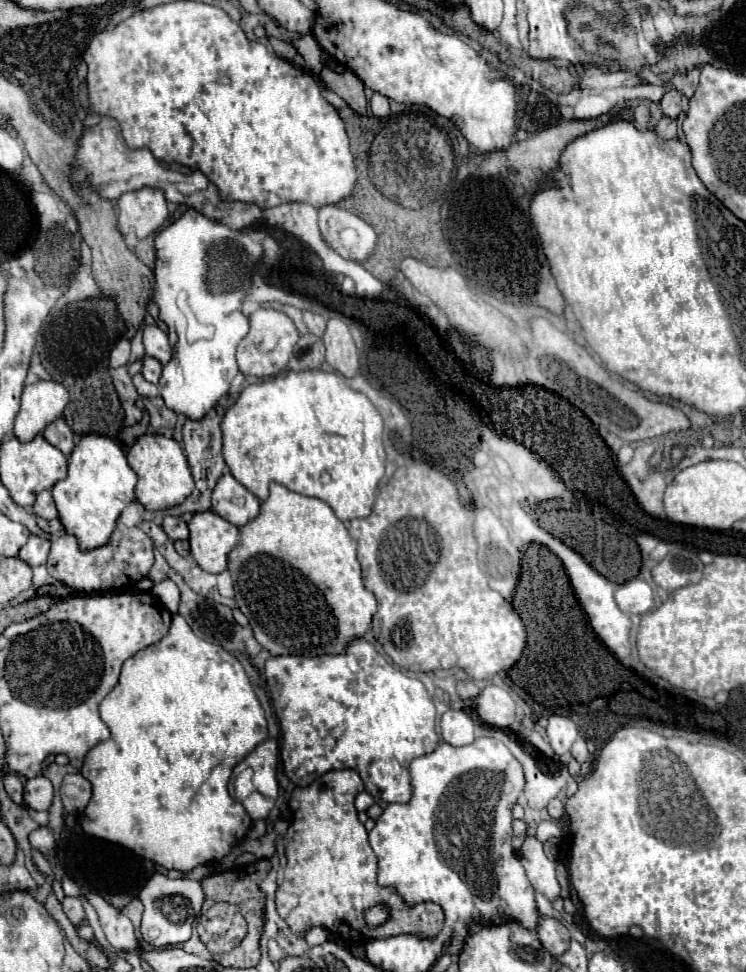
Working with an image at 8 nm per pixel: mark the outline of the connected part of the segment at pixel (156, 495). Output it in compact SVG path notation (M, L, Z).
M144 433L136 439L136 443L128 449L128 463L138 473L136 483L136 501L140 501L146 509L166 509L182 503L188 493L194 489L194 479L188 469L188 459L182 445L160 433Z

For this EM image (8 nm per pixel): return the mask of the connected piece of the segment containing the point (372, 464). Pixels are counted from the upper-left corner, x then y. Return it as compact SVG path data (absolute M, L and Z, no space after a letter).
M288 369L284 375L248 385L224 413L220 429L224 445L222 455L230 473L260 501L268 497L268 485L276 481L294 493L326 501L342 521L368 517L368 513L372 513L378 485L386 471L386 451L382 443L384 419L364 393L346 385L340 373L322 369L296 373Z

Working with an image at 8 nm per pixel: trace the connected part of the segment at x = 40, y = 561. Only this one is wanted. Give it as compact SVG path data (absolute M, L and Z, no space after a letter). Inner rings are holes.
M30 535L28 543L20 549L18 555L20 555L20 559L26 561L30 567L36 567L36 565L44 565L44 563L46 563L48 553L50 553L50 539Z

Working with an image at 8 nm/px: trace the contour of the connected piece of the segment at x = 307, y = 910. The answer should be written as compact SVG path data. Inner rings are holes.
M352 769L332 771L324 773L316 781L312 781L308 787L294 789L290 797L290 809L294 813L294 821L284 833L284 847L286 847L286 871L284 871L284 883L278 887L276 893L276 907L280 917L290 925L290 929L296 935L302 935L312 925L322 925L334 933L340 933L342 937L352 939L380 939L390 937L398 933L418 933L424 937L434 937L442 929L444 913L440 905L436 903L420 903L414 907L408 907L394 891L380 889L376 881L376 855L368 843L368 833L364 825L356 817L354 797L364 791L364 785L360 781L360 775ZM372 905L386 905L388 907L388 919L378 927L368 927L364 921L364 911L372 909Z

